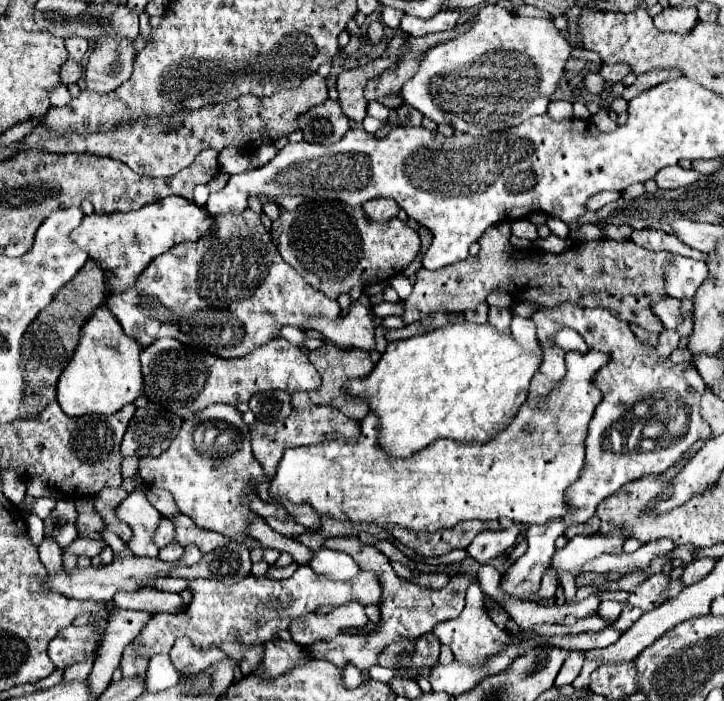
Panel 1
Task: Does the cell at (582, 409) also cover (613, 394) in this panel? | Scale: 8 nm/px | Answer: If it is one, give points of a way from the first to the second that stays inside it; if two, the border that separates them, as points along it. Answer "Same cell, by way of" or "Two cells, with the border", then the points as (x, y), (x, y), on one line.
Two cells, with the border (586, 437), (588, 436), (589, 424), (594, 416), (596, 407), (603, 399), (600, 389), (594, 383), (596, 373), (600, 370)

